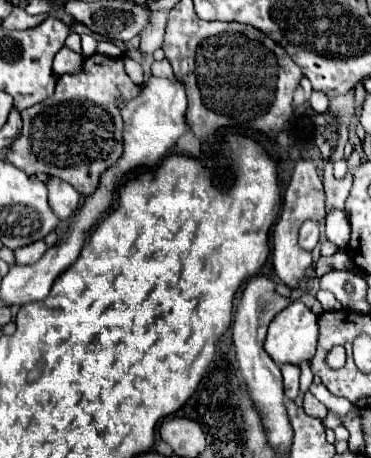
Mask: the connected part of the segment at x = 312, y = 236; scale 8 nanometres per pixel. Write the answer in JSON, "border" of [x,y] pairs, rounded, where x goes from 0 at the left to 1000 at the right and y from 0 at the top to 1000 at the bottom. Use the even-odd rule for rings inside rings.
{"border":[[[825,483],[809,500],[809,517],[803,517],[803,535],[819,548],[841,548],[857,531],[857,487],[846,483]]]}

